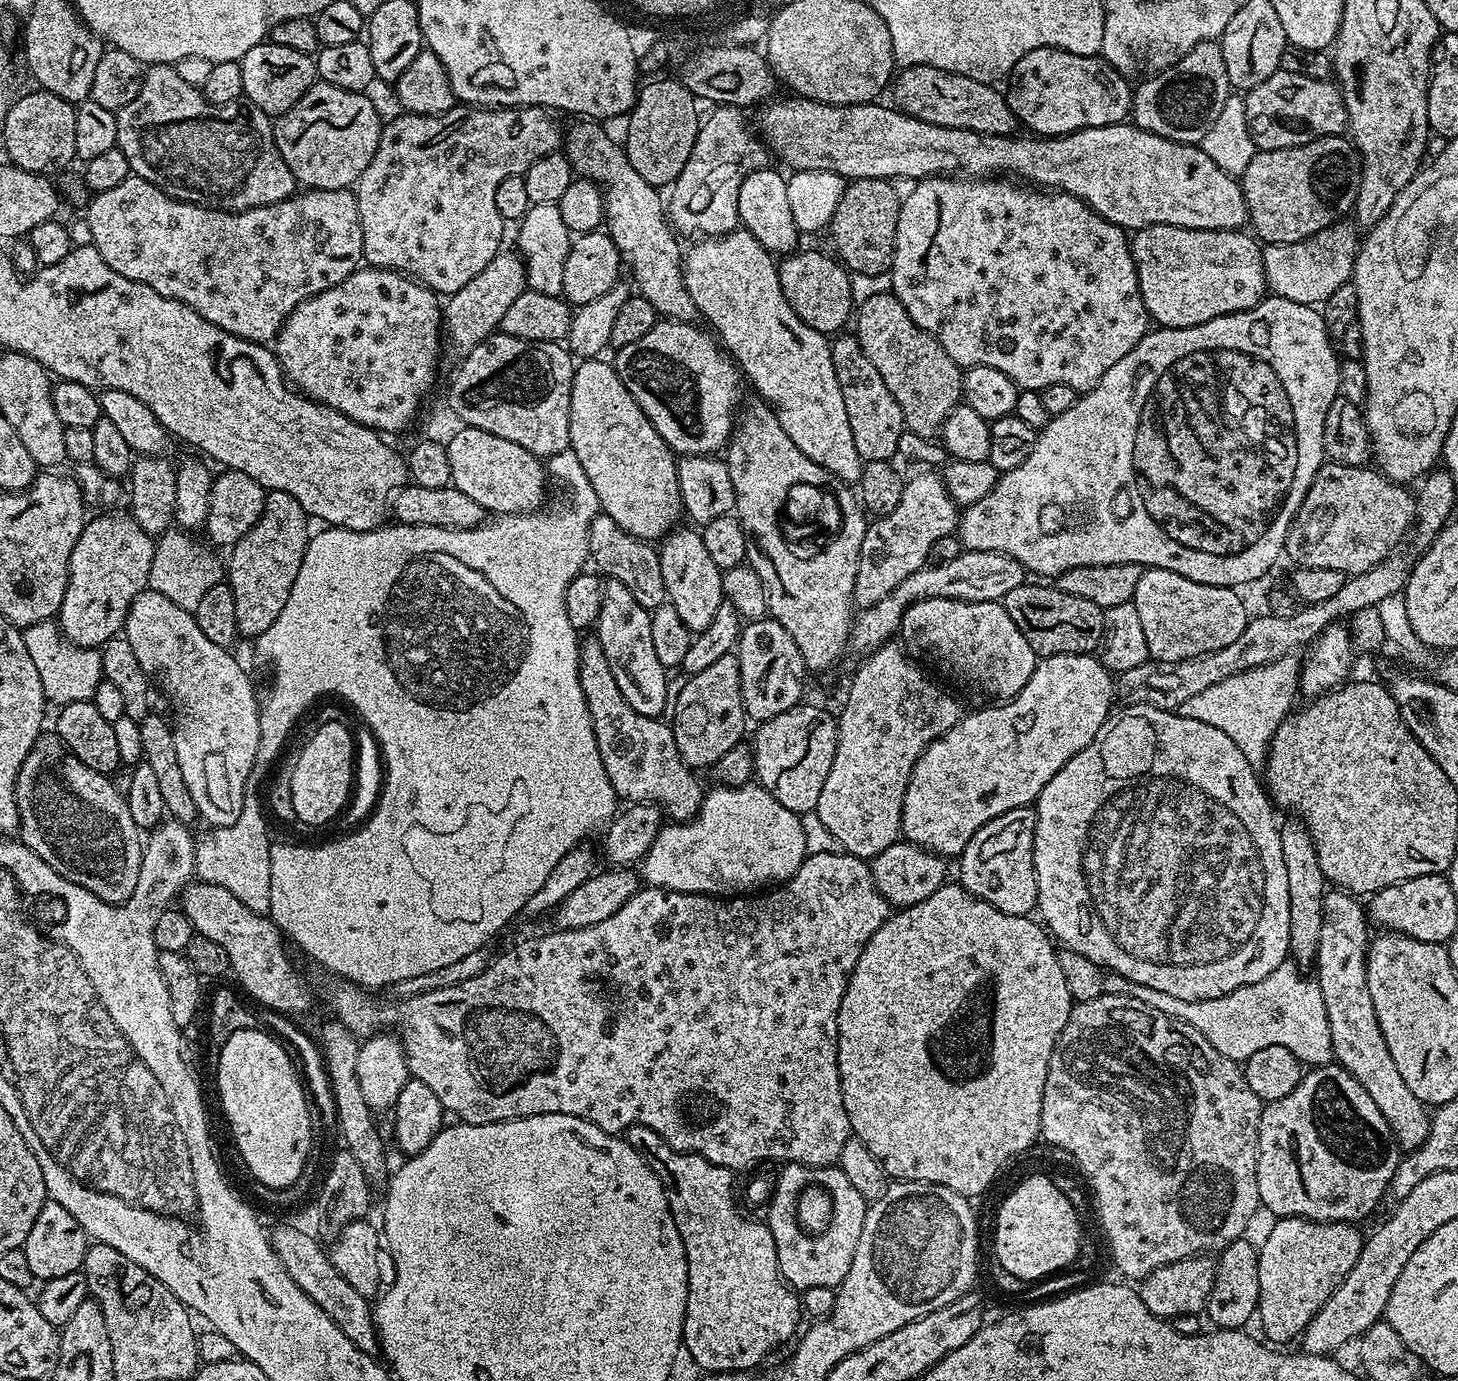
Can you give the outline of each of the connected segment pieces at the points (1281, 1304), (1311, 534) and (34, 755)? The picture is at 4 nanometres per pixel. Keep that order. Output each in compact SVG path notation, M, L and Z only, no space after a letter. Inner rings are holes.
M1285 1216L1275 1221L1276 1225L1268 1232L1268 1237L1264 1241L1259 1241L1258 1251L1258 1290L1260 1291L1260 1307L1258 1309L1258 1321L1264 1327L1264 1332L1269 1336L1267 1339L1273 1345L1284 1346L1287 1340L1292 1340L1303 1333L1304 1327L1308 1325L1314 1318L1314 1314L1318 1314L1318 1310L1322 1310L1322 1306L1326 1306L1326 1302L1330 1298L1330 1294L1334 1294L1334 1290L1338 1290L1338 1286L1346 1278L1346 1274L1350 1274L1350 1270L1354 1270L1354 1262L1358 1262L1358 1254L1362 1254L1362 1246L1364 1245L1365 1237L1360 1236L1360 1232L1355 1223L1341 1222L1339 1224L1323 1224L1321 1220L1303 1220L1301 1216Z
M1326 462L1318 470L1318 474L1314 478L1314 482L1310 486L1310 490L1305 494L1304 501L1300 503L1300 508L1296 512L1296 517L1292 520L1292 525L1288 531L1288 537L1284 543L1284 551L1287 559L1293 560L1293 565L1301 568L1329 568L1330 570L1338 570L1343 572L1345 577L1357 576L1382 563L1383 560L1388 559L1389 556L1393 555L1397 551L1396 548L1400 544L1400 539L1404 535L1413 531L1416 522L1416 497L1410 491L1407 492L1403 483L1390 480L1382 472L1378 471L1372 466L1361 466L1355 468L1354 466L1346 466L1345 464L1334 464Z
M41 734L34 742L16 779L16 809L20 819L19 839L31 852L38 854L46 866L62 874L62 878L90 890L90 894L107 904L122 906L132 897L145 867L144 848L140 845L142 830L134 818L130 818L126 797L114 790L109 777L98 770L90 770L86 762L78 762L59 736Z

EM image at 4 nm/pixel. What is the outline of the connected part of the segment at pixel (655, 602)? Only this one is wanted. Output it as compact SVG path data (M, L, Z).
M597 512L596 517L588 523L588 555L597 573L603 574L607 579L622 582L634 599L642 607L649 610L661 608L666 603L666 582L662 582L662 562L660 553L647 540L639 540L634 534L622 530L614 518L604 512Z

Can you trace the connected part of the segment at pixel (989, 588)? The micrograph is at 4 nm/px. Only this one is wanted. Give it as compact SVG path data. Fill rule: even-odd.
M960 550L953 560L944 560L941 564L929 563L923 568L914 570L910 578L898 582L882 602L863 609L855 617L850 637L851 651L867 654L889 643L892 635L900 632L902 614L914 602L926 598L950 598L951 600L965 600L966 602L990 602L991 600L1003 601L1010 590L1026 583L1026 569L1014 558L1001 552L990 550Z

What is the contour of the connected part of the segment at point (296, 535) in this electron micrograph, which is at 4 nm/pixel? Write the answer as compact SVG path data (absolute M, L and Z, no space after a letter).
M285 491L268 492L259 521L231 547L226 582L234 594L238 634L241 637L259 638L285 609L310 539L308 524L310 518L290 494Z

